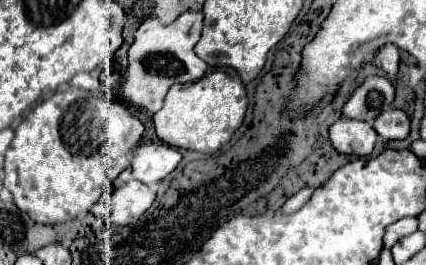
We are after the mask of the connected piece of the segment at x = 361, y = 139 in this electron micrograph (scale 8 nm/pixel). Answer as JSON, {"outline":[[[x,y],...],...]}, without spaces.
{"outline":[[[339,118],[335,124],[331,124],[329,138],[337,152],[353,156],[371,154],[377,142],[377,134],[373,132],[373,126],[369,122],[349,118]]]}

